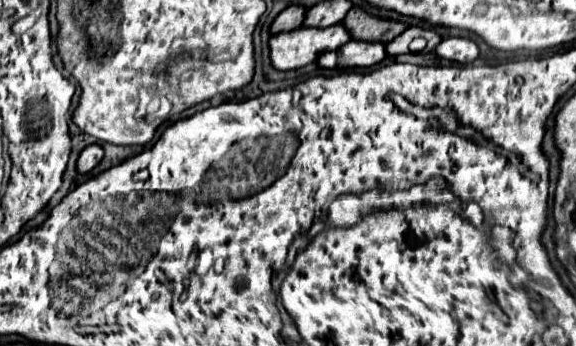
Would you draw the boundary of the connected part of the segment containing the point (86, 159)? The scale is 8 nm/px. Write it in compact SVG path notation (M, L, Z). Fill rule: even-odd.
M87 145L87 147L81 151L79 159L77 159L77 171L79 171L79 173L89 173L89 171L101 161L101 157L103 157L101 145Z

